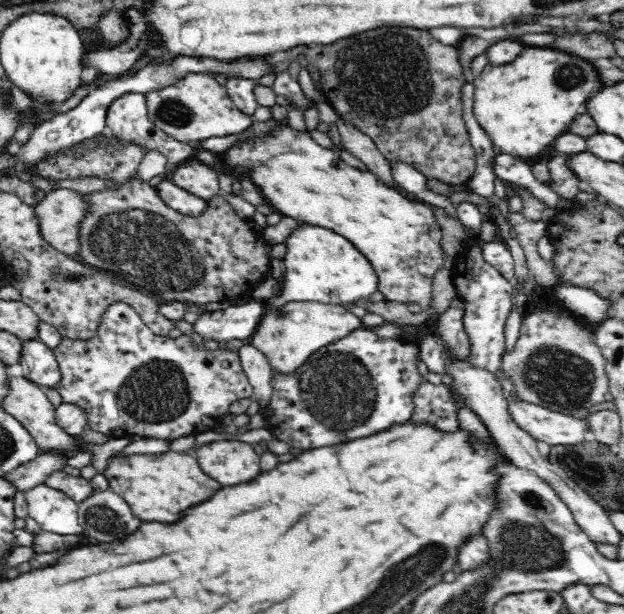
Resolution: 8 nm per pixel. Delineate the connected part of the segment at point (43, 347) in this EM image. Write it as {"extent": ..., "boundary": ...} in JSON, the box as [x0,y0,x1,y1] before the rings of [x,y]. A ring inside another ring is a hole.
{"extent":[20,338,60,388],"boundary":[[[39,338],[21,341],[20,365],[24,377],[42,388],[46,386],[54,388],[60,372],[52,348],[41,342]]]}

